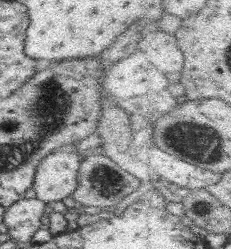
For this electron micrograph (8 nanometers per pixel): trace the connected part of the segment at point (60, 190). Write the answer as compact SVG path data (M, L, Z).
M75 144L61 145L49 155L43 155L35 165L32 188L35 198L44 204L61 201L69 197L77 187L77 170L81 155L75 151Z

